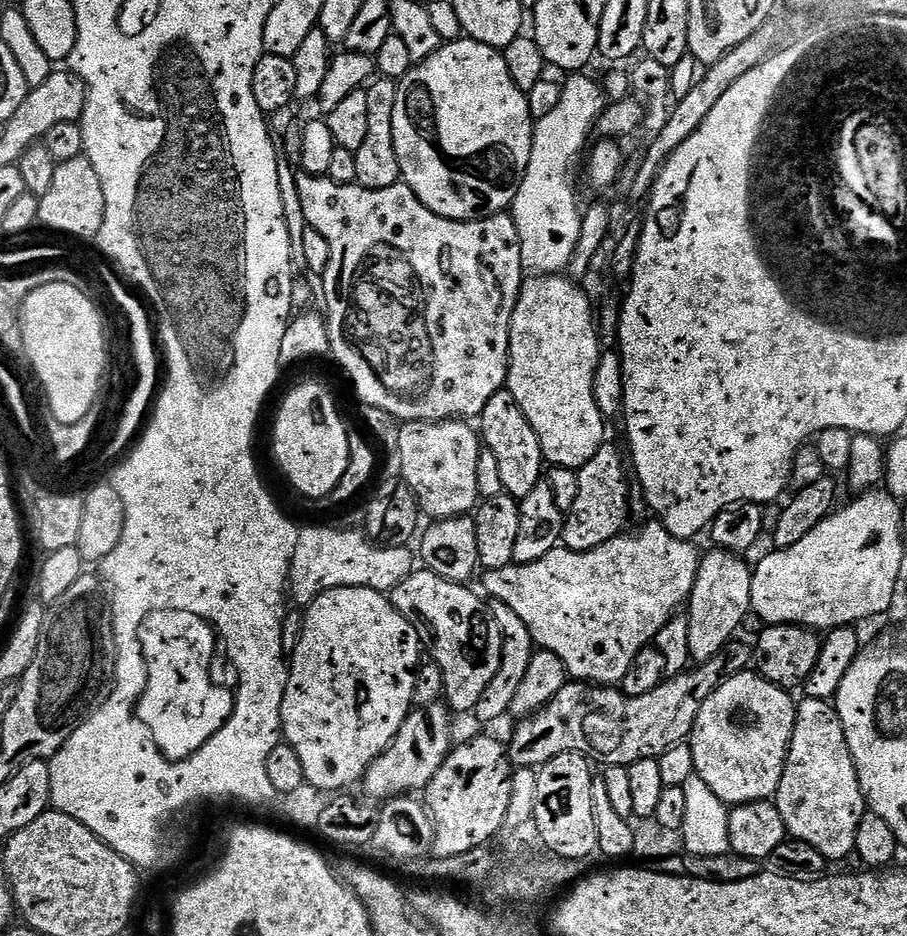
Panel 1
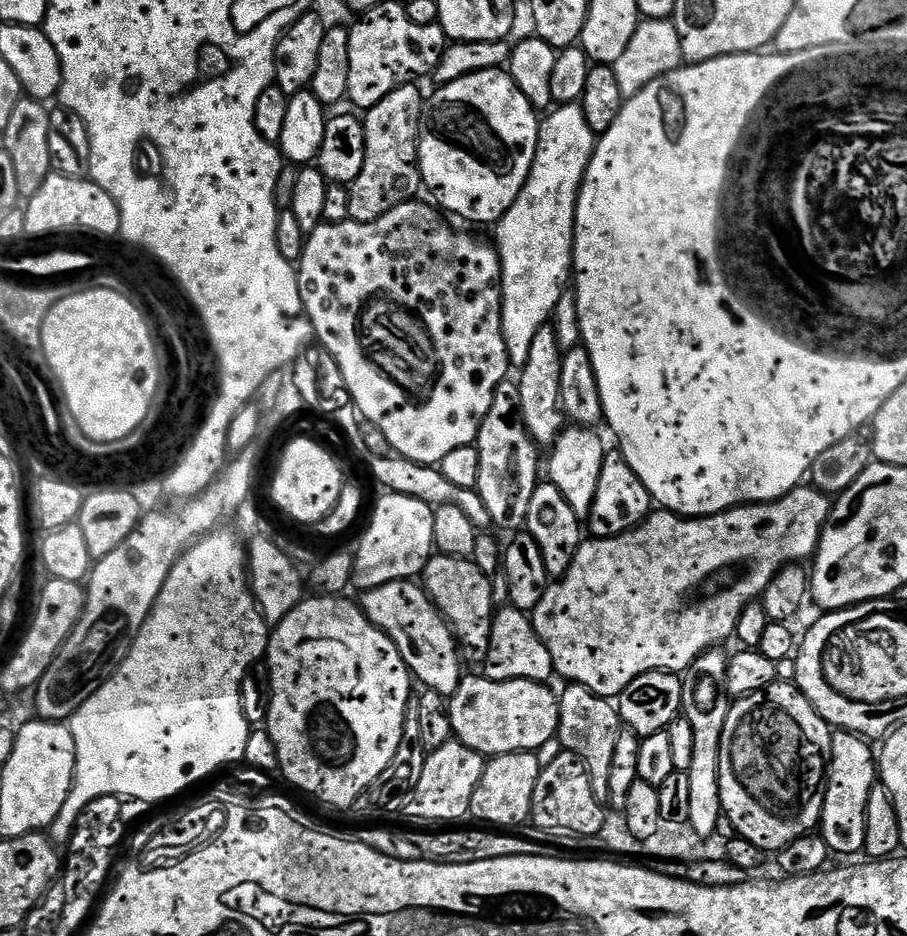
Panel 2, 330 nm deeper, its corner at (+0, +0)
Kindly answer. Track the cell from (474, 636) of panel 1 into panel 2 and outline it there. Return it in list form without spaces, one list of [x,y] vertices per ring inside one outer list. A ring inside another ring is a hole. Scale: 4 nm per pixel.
[[[411,579],[386,582],[376,589],[365,591],[358,603],[368,615],[368,621],[382,629],[394,646],[398,646],[398,654],[402,654],[408,671],[419,683],[420,680],[424,683],[425,689],[445,698],[451,698],[456,693],[462,679],[462,653],[448,621],[419,583]]]

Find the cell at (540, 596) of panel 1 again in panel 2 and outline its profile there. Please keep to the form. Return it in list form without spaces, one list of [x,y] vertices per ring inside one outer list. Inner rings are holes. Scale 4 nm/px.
[[[801,486],[786,494],[780,500],[772,500],[769,504],[745,504],[732,508],[728,512],[720,512],[716,516],[701,516],[699,518],[685,518],[667,510],[656,510],[638,528],[623,532],[620,536],[611,536],[609,540],[588,538],[581,543],[576,552],[574,562],[567,574],[549,583],[546,594],[542,594],[542,602],[531,612],[532,624],[536,627],[538,638],[546,642],[546,650],[550,650],[552,670],[564,682],[586,686],[594,694],[605,698],[618,698],[638,678],[647,672],[671,672],[683,674],[704,652],[713,646],[720,646],[723,640],[732,640],[736,635],[736,627],[749,604],[759,601],[764,595],[766,586],[787,564],[808,562],[816,555],[816,548],[820,545],[820,536],[828,525],[828,515],[832,512],[833,501],[813,486]]]

